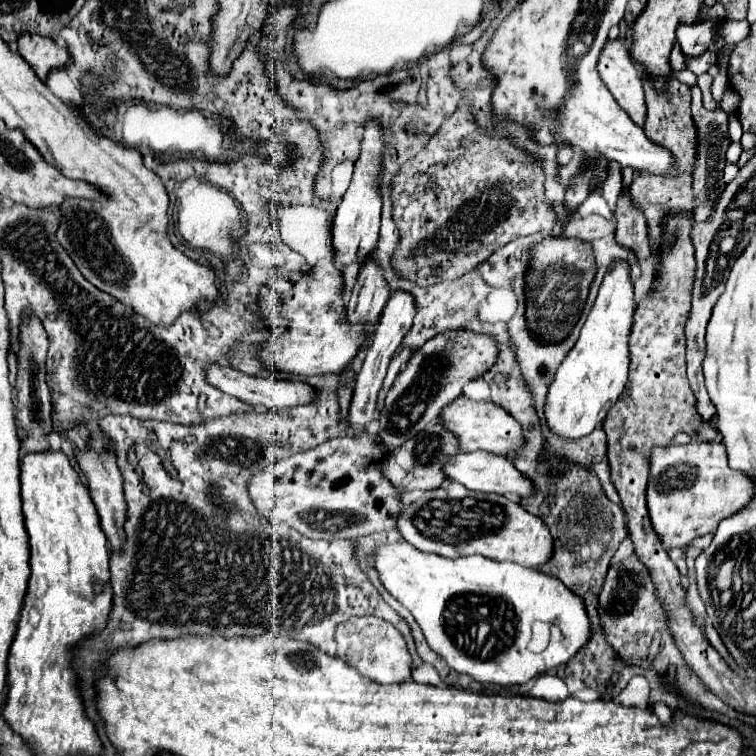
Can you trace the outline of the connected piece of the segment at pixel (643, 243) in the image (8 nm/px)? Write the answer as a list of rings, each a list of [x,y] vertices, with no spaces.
[[[621,191],[619,195],[615,219],[617,219],[617,231],[615,231],[617,241],[625,247],[631,247],[637,253],[637,257],[643,261],[651,253],[647,219],[643,211],[635,205],[629,191]]]

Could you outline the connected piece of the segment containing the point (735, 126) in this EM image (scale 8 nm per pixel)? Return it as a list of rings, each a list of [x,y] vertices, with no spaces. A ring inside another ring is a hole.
[[[729,116],[729,131],[727,131],[727,135],[729,135],[731,143],[740,141],[743,130],[737,116]]]

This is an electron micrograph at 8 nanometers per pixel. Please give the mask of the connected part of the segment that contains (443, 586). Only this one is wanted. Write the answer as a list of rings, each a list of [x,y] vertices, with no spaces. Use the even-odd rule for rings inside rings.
[[[391,543],[379,545],[375,567],[385,589],[411,611],[431,649],[439,653],[451,669],[457,673],[467,673],[481,683],[505,687],[527,683],[549,669],[565,665],[579,653],[579,649],[587,645],[591,637],[591,623],[583,597],[563,585],[557,577],[521,567],[511,561],[493,561],[483,555],[445,559],[433,553],[423,553],[409,543]],[[535,621],[549,621],[551,625],[551,641],[541,653],[533,653],[527,647],[531,641],[531,625]]]

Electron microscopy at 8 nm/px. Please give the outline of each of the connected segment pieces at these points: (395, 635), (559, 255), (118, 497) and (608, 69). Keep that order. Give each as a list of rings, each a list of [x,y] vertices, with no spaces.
[[[355,617],[337,625],[335,641],[339,645],[339,659],[357,669],[363,677],[369,677],[375,683],[403,683],[411,679],[413,657],[395,625],[379,617]]]
[[[545,239],[533,249],[533,261],[529,265],[527,279],[527,319],[529,325],[545,341],[557,341],[577,323],[585,305],[589,285],[595,277],[595,257],[591,247],[585,247],[581,239]]]
[[[85,449],[85,451],[75,451],[77,455],[77,461],[79,461],[79,467],[81,471],[85,473],[87,477],[87,485],[89,485],[89,491],[91,491],[91,499],[97,507],[97,513],[99,513],[99,523],[101,523],[101,529],[107,537],[107,543],[111,547],[111,551],[121,551],[123,545],[125,545],[125,521],[127,521],[127,501],[125,501],[125,495],[123,495],[123,475],[117,467],[117,457],[113,453],[95,453],[91,449]]]
[[[609,41],[599,57],[599,75],[619,107],[639,125],[645,125],[647,103],[641,87],[641,75],[621,41]]]

